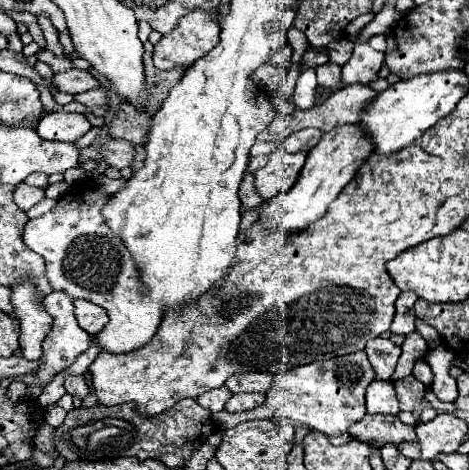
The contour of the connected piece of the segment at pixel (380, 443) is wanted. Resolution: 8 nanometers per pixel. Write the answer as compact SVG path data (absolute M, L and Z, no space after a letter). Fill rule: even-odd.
M366 415L362 423L350 427L350 437L354 441L368 443L374 451L380 451L388 443L412 443L416 433L412 425L404 425L396 415Z

